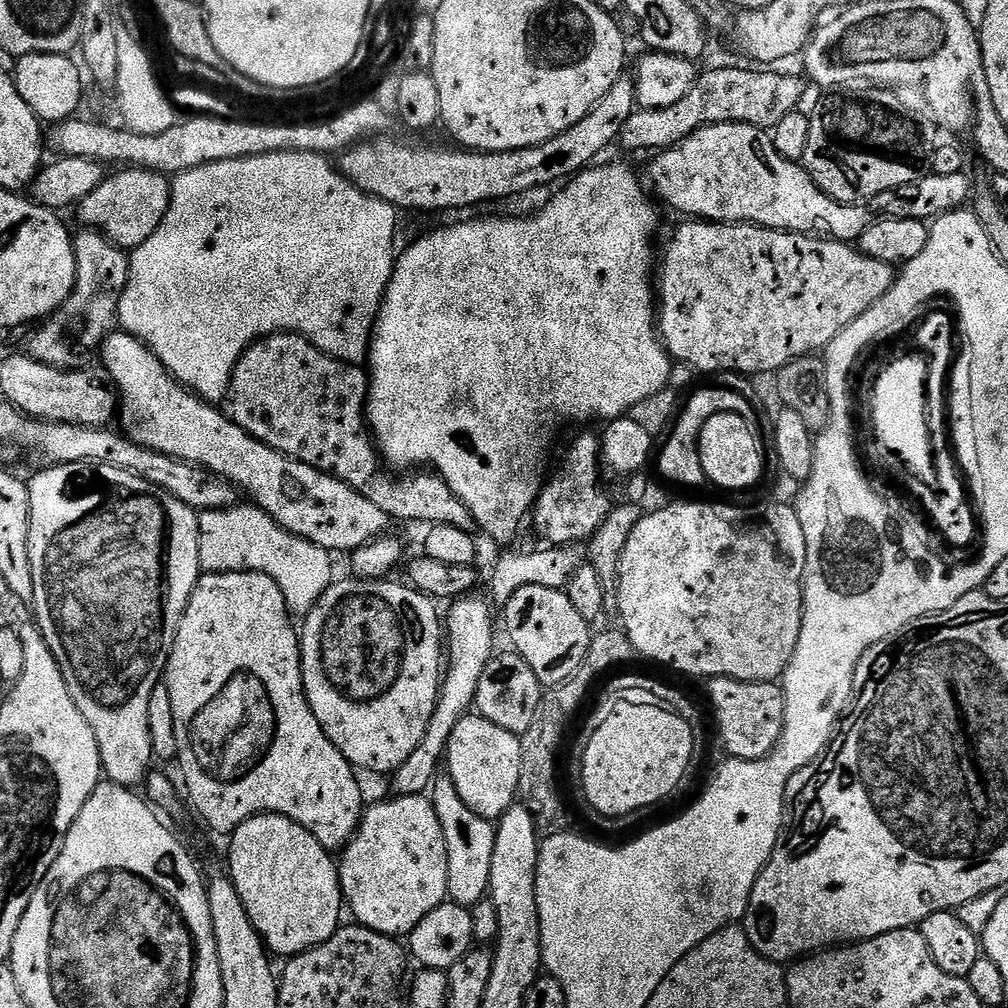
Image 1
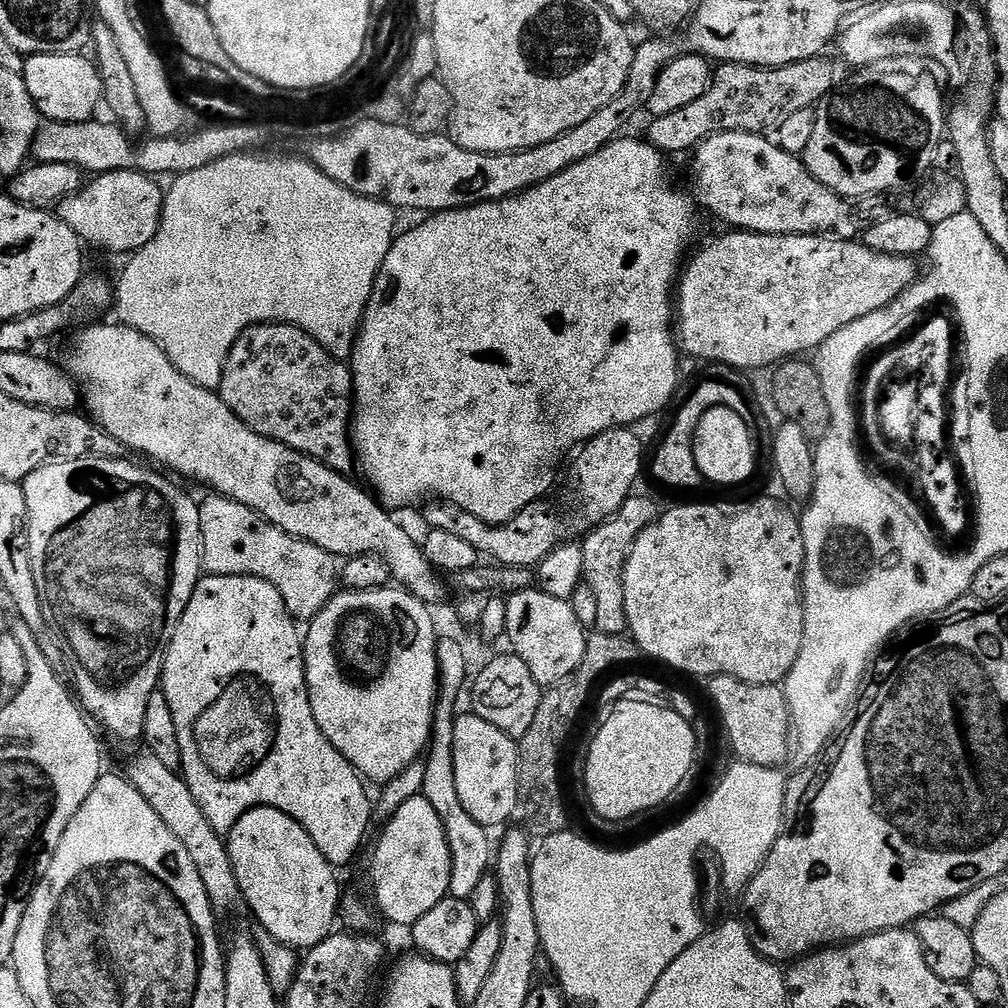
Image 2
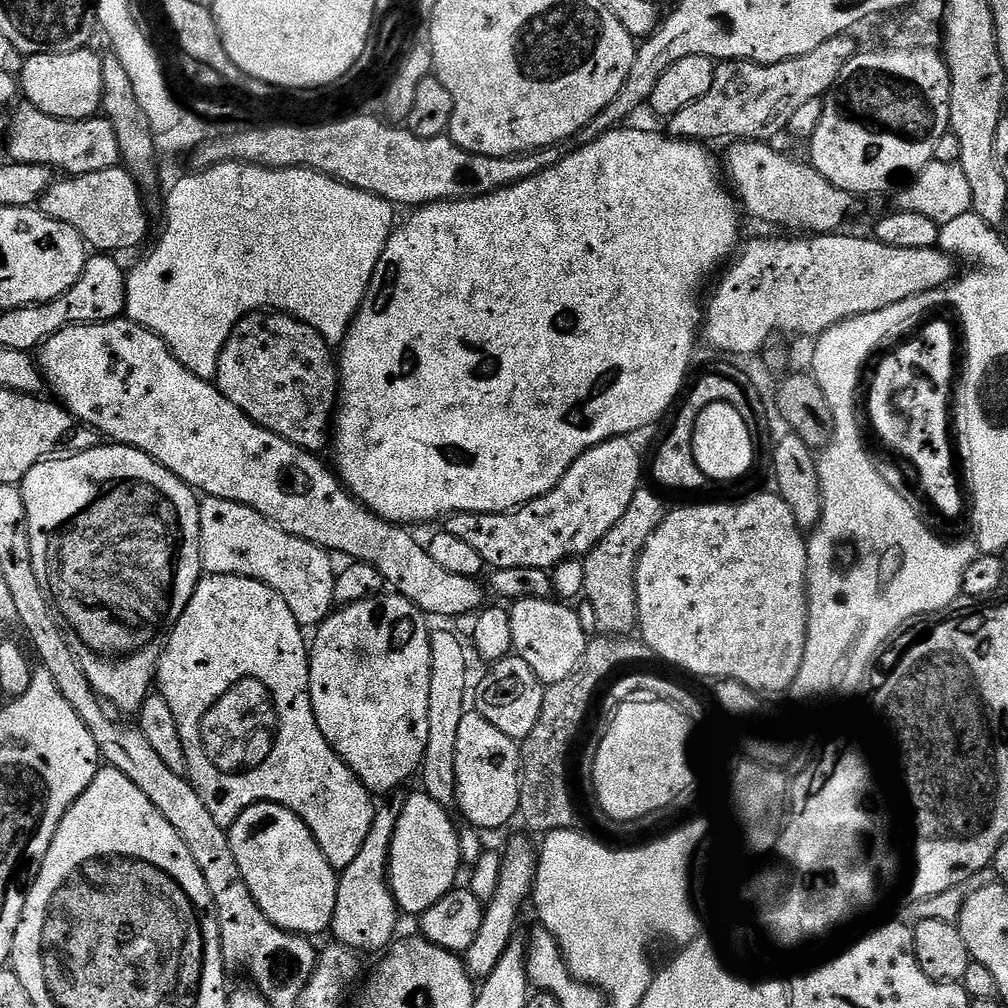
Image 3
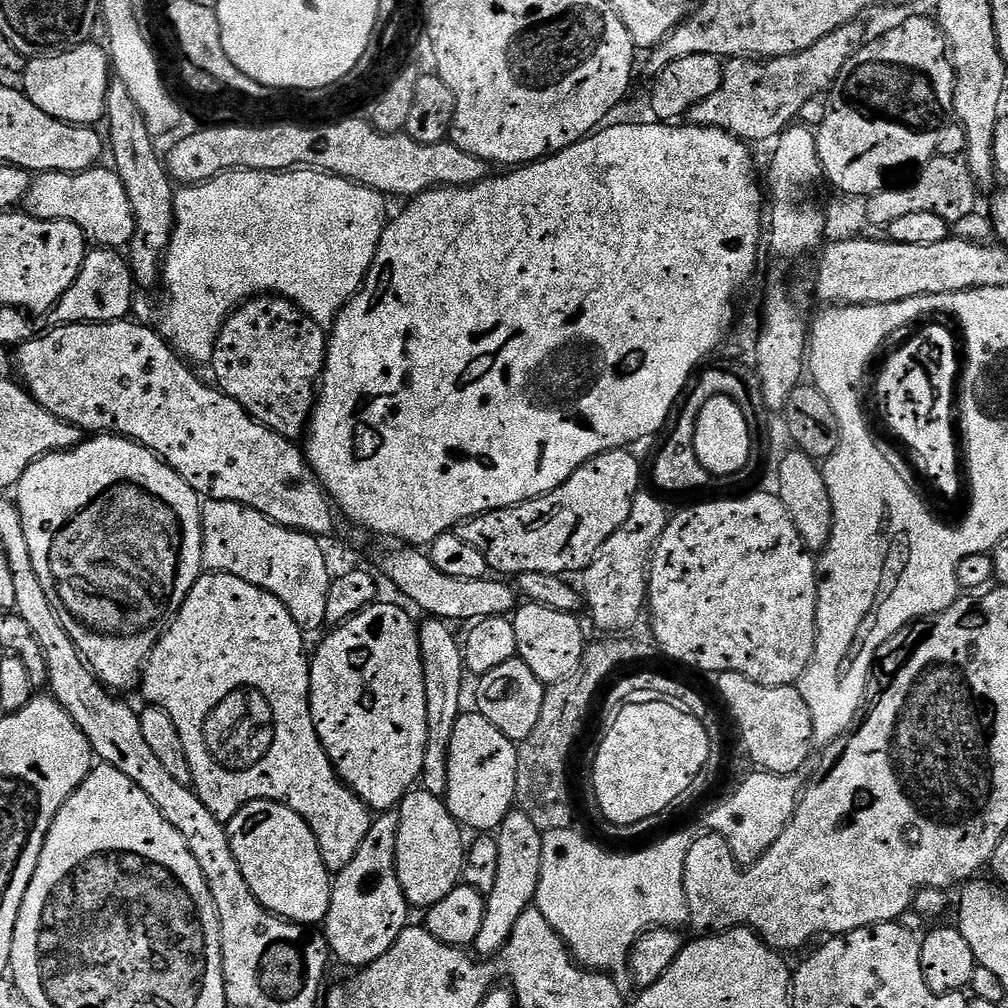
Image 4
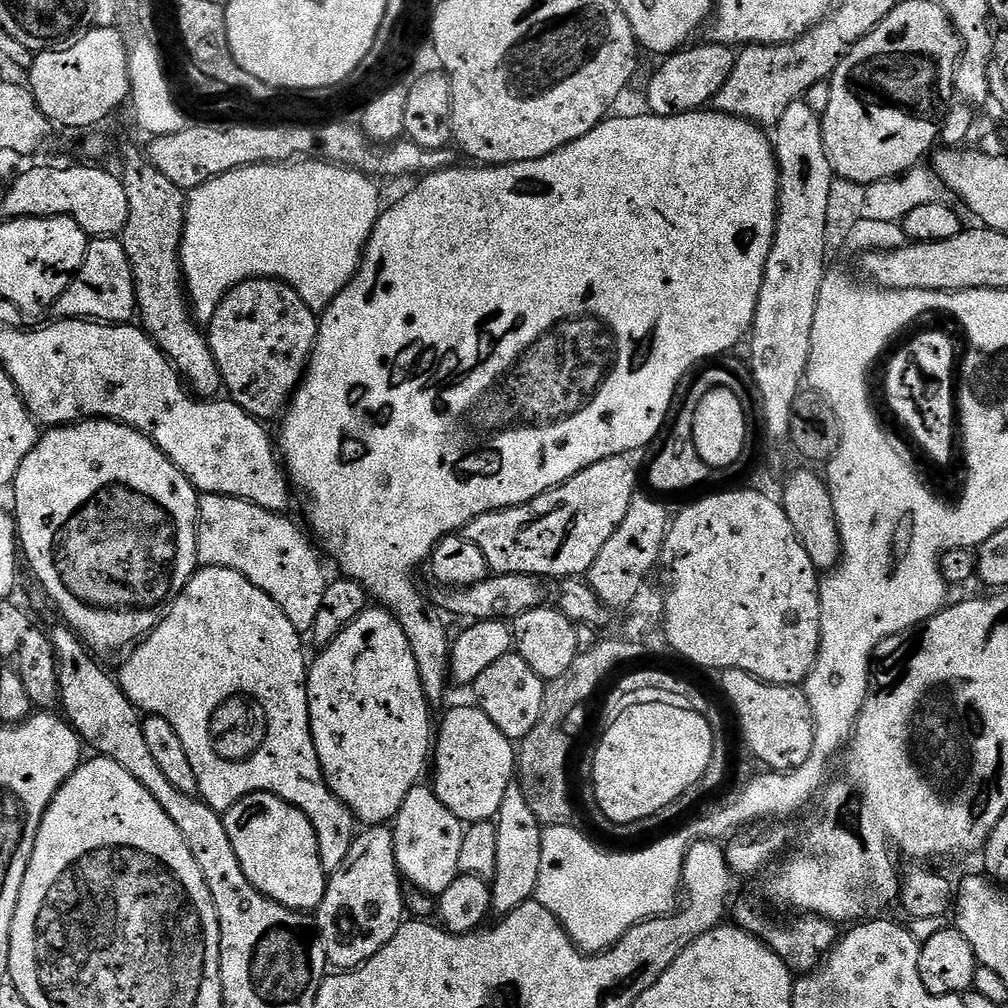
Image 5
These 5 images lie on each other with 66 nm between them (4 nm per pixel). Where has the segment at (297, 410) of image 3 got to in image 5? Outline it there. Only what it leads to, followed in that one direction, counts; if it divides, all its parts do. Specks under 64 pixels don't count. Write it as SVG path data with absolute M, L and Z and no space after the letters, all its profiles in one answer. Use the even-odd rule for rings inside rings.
M247 280L231 288L226 294L226 298L222 298L222 302L218 306L211 323L206 326L208 345L214 354L216 365L220 371L223 391L227 393L238 407L246 410L249 416L254 416L261 422L269 422L268 420L274 419L276 415L277 419L287 409L293 392L300 387L300 382L304 379L305 372L308 371L308 359L312 357L312 351L316 345L316 336L319 332L320 326L317 313L310 306L306 306L306 302L302 302L302 298L298 298L298 294L292 287L288 284L283 284L280 280Z

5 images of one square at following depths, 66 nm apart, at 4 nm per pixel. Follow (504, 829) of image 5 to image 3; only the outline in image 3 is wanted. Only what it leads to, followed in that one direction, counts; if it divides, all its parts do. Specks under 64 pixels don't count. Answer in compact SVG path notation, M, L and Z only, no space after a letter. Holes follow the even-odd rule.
M524 836L514 837L502 848L502 874L498 874L498 890L494 890L494 898L487 901L482 918L482 930L478 930L474 942L470 942L470 946L462 954L464 969L473 981L482 982L488 977L498 966L498 958L502 958L509 944L513 943L512 931L516 928L524 903L529 903L532 887L536 885L537 859L537 849Z

